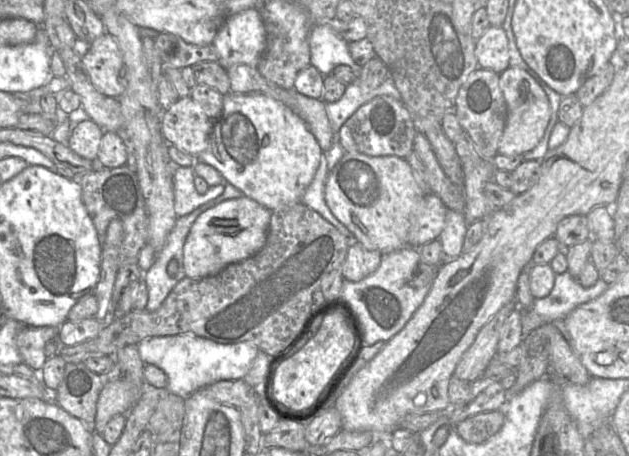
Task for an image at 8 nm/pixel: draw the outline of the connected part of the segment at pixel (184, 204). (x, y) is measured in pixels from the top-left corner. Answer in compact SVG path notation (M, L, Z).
M177 167L174 170L174 209L178 217L190 214L200 206L209 203L225 190L225 184L210 187L201 195L194 186L193 167Z

